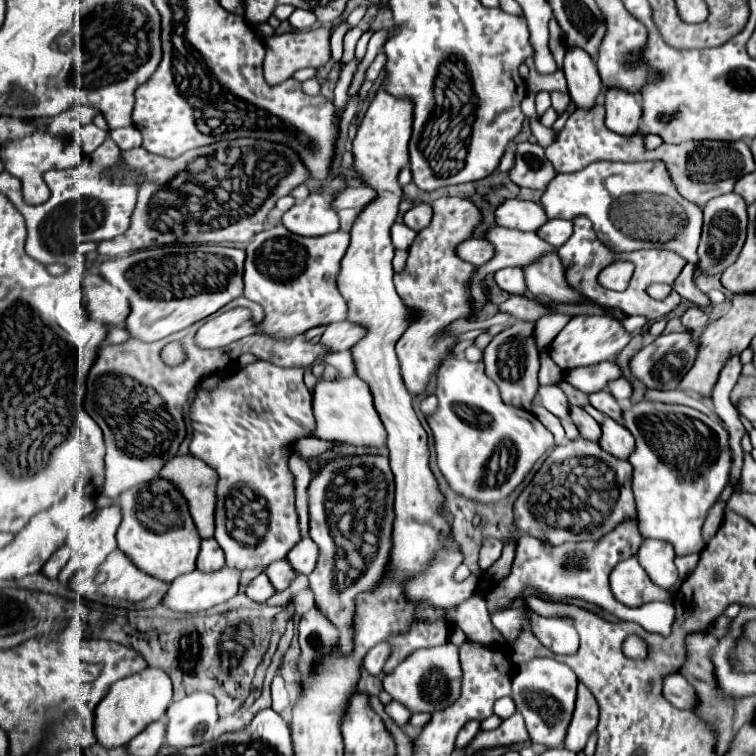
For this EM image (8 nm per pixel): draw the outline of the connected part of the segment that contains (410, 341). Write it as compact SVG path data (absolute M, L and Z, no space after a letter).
M441 197L431 205L433 219L429 227L417 233L409 249L405 269L393 275L395 289L403 301L419 309L419 319L403 333L397 343L401 375L411 395L421 395L427 389L431 375L437 375L439 365L443 365L443 361L451 355L451 349L459 343L457 335L443 335L445 327L455 319L471 317L471 273L475 273L475 267L455 257L455 245L471 237L483 221L481 211L469 199Z

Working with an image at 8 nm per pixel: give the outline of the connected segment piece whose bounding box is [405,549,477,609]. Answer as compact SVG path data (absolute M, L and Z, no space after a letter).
M447 549L439 553L423 575L407 583L407 597L413 603L427 603L441 609L449 609L453 605L463 603L473 595L477 587L477 577L467 577L463 583L453 581L451 575L455 567L461 565L461 561L463 555L459 549Z

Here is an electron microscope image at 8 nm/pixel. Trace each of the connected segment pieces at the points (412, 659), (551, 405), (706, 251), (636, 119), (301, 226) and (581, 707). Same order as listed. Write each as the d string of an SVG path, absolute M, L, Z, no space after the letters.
M443 643L439 647L419 649L411 653L389 675L385 675L383 689L395 701L403 703L411 713L431 713L435 709L445 709L453 705L461 693L461 667L457 647L453 643Z
M547 385L539 389L539 399L559 419L569 419L569 399L559 385Z
M727 193L713 197L703 207L703 235L699 243L699 267L705 269L703 273L723 273L739 255L743 241L745 241L745 229L747 229L747 203L737 193Z
M603 89L605 93L605 125L619 135L633 135L641 125L639 97L625 89Z
M311 193L305 201L295 203L285 215L283 215L283 225L297 235L305 237L319 237L327 235L339 229L339 217L331 209L329 199Z
M579 683L577 705L571 725L567 729L565 747L569 747L573 753L583 751L589 737L597 731L597 723L599 723L599 705L593 699L593 693L583 683Z

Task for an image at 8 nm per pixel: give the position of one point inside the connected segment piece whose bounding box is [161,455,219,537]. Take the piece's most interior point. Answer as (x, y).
(196, 480)

